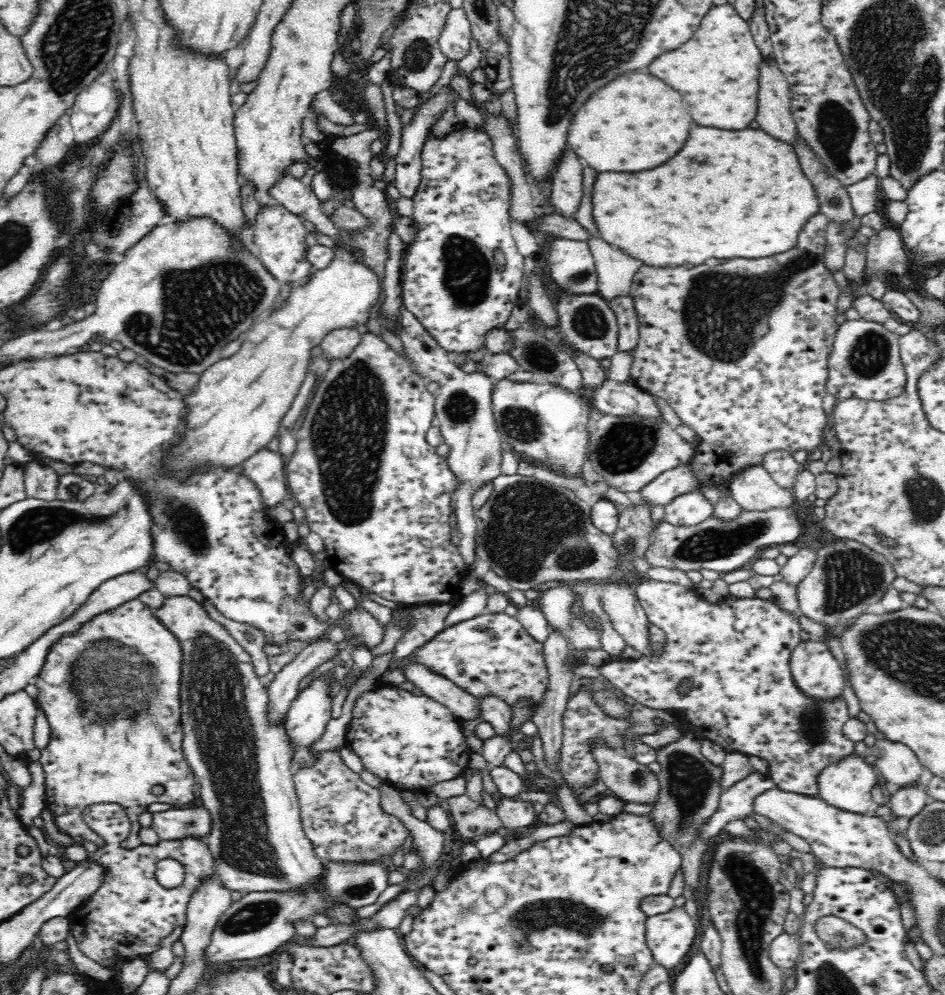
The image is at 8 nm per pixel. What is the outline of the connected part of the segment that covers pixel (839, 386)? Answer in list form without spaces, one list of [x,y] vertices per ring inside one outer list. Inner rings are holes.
[[[846,320],[842,323],[834,336],[834,344],[827,358],[827,377],[825,378],[825,392],[834,396],[836,402],[859,399],[872,401],[872,403],[886,403],[896,396],[904,394],[908,375],[902,363],[899,336],[895,332],[889,332],[882,324],[869,320]]]

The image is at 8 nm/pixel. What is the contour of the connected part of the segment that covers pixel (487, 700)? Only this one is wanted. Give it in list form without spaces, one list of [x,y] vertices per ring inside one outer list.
[[[484,695],[478,698],[478,701],[479,717],[484,722],[490,722],[499,736],[508,736],[510,734],[510,722],[515,716],[512,706],[498,695]]]

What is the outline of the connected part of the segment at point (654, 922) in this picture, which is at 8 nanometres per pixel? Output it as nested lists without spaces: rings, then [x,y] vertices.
[[[684,907],[649,916],[646,920],[646,940],[657,964],[675,968],[690,950],[696,938],[698,920],[690,917]]]

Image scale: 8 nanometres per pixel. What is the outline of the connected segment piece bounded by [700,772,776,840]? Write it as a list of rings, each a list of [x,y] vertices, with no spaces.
[[[758,772],[734,786],[730,786],[720,798],[718,812],[701,829],[702,837],[709,840],[720,831],[725,830],[728,822],[743,820],[750,813],[754,798],[773,789],[776,789],[776,785],[770,781],[770,778]]]

